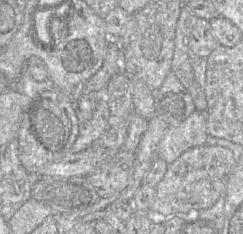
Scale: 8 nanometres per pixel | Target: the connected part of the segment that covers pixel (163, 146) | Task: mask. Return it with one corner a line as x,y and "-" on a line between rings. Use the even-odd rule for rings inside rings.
196,109
178,125
167,128
158,144
157,157
171,164
186,150
206,144
207,136
205,113

